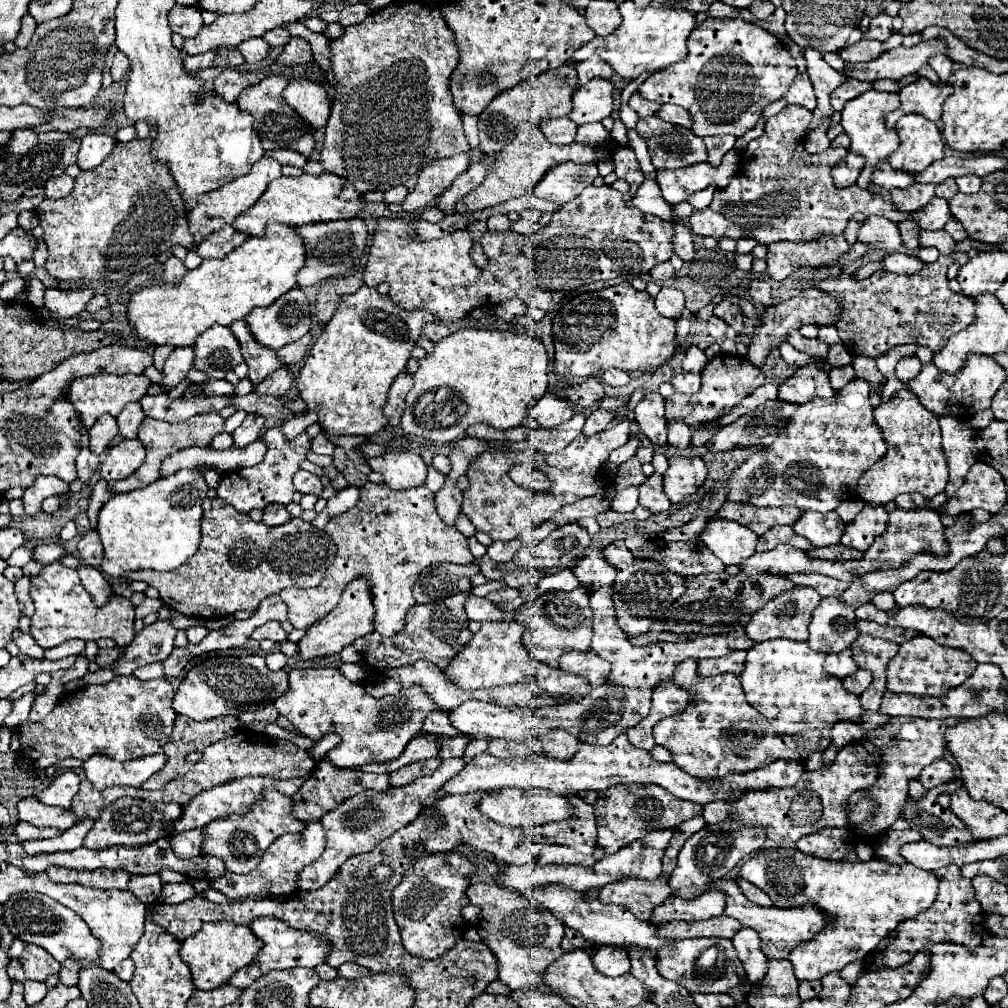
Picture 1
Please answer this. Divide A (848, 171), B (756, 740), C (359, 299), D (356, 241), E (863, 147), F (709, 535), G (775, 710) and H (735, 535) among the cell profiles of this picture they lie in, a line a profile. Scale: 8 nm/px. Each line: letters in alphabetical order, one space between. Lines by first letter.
A
B
C
D
E
F H
G

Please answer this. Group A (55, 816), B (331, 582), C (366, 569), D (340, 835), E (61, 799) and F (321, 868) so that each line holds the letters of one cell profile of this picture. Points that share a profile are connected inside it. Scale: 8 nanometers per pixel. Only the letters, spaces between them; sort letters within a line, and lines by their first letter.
A
B C
D F
E

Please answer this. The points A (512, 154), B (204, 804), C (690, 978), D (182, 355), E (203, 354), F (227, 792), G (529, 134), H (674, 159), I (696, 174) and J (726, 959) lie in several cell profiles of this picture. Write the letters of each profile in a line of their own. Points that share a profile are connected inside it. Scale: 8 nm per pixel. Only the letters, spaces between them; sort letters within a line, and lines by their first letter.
A G
B F
C J
D
E
H
I

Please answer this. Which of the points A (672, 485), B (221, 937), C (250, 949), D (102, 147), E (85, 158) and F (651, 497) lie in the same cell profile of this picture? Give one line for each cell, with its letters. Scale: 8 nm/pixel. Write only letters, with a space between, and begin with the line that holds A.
A
B C
D E
F

